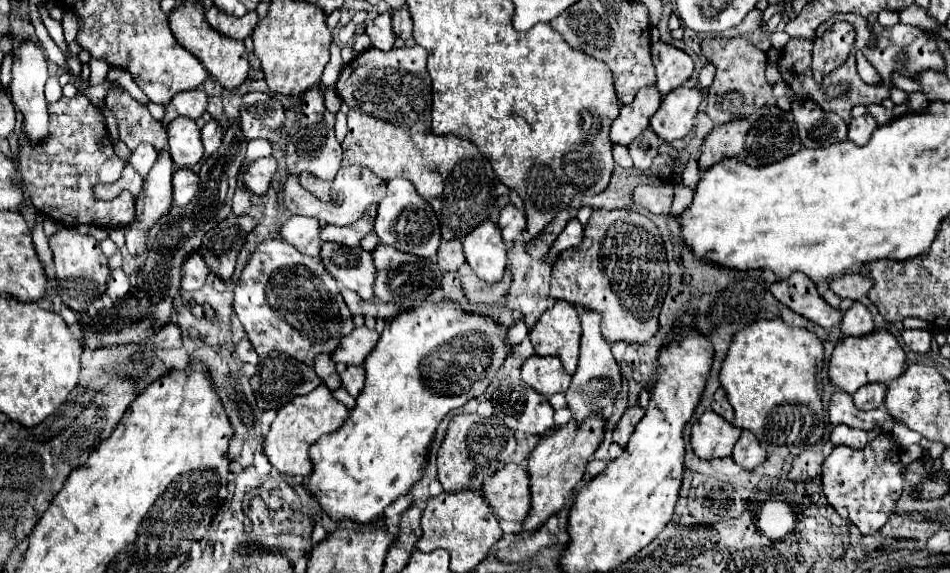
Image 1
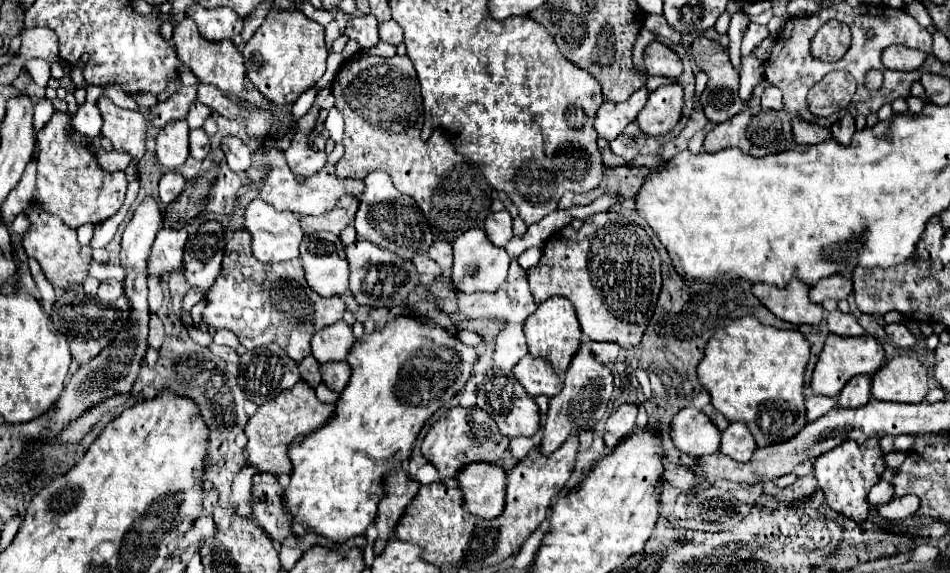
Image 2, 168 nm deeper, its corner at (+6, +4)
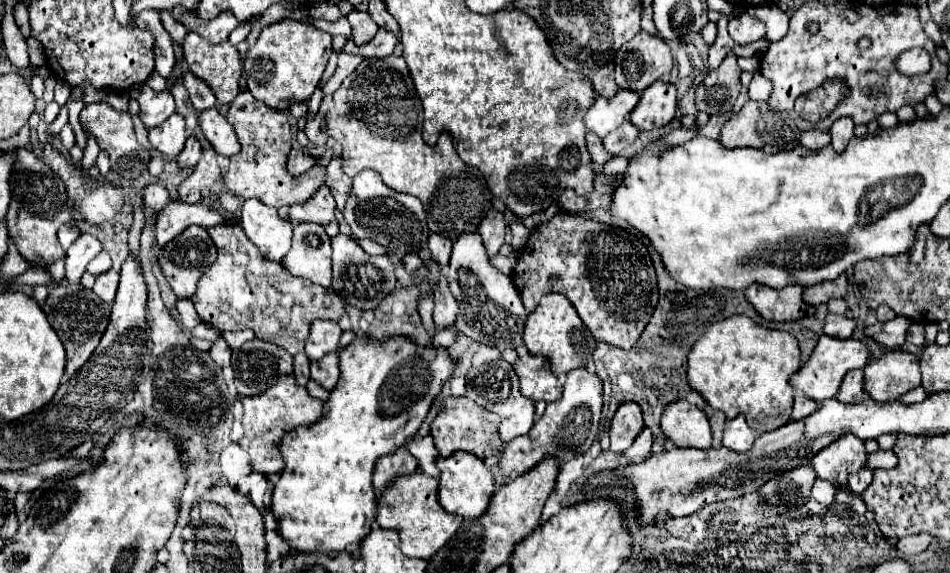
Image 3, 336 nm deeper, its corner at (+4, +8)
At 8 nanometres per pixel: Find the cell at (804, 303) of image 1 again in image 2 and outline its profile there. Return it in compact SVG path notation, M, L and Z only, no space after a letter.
M792 279L792 283L784 289L768 287L766 283L752 285L754 297L778 319L788 321L792 325L818 325L824 317L822 305L816 305L808 299L810 287L800 283L800 279Z

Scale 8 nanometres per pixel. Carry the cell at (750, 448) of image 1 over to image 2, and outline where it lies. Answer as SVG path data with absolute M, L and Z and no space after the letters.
M730 423L728 429L722 433L720 453L732 457L734 461L748 461L756 449L752 433L748 431L746 423Z

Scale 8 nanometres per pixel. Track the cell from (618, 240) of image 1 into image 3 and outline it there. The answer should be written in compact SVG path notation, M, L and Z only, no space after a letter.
M558 213L550 221L540 223L532 231L526 247L518 251L514 285L528 313L534 311L542 295L550 291L562 293L576 307L596 341L632 349L658 303L654 271L658 261L662 261L658 251L624 227Z

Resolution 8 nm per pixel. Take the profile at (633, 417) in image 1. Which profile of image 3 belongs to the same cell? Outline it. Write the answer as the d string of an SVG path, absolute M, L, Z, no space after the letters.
M630 401L622 403L618 407L618 411L614 413L610 429L608 429L608 433L610 433L610 451L622 453L624 449L628 449L642 427L644 427L644 421L642 421L640 405L630 403Z

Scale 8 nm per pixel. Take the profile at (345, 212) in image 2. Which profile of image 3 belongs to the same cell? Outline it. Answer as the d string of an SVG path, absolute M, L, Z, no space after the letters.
M322 185L318 189L318 193L314 195L314 199L310 199L302 205L290 207L290 221L292 223L314 221L318 225L328 225L330 221L334 221L334 213L336 213L336 201L334 201L330 189L326 185Z

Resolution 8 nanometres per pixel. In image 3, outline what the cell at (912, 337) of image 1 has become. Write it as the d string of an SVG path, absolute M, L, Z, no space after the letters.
M894 317L892 321L886 323L876 323L866 327L866 335L874 337L876 341L880 341L884 347L900 347L906 341L908 329L910 329L912 321L906 317Z

